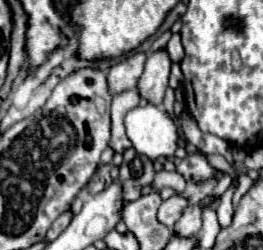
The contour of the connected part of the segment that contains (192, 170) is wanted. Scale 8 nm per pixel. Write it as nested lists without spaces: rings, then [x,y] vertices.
[[[187,156],[187,158],[177,166],[177,172],[183,174],[185,178],[191,176],[193,180],[207,180],[207,178],[211,178],[213,174],[217,174],[217,178],[223,176],[223,172],[213,170],[203,156]]]

